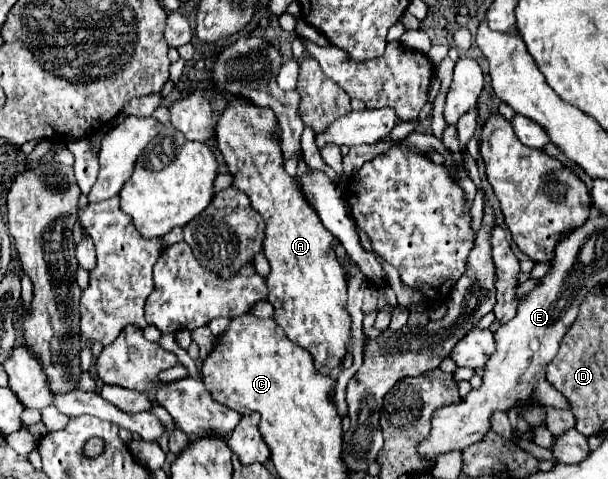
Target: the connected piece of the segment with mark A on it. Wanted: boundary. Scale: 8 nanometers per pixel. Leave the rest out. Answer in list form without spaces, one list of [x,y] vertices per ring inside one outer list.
[[[219,90],[217,94],[227,100],[227,108],[215,126],[217,146],[235,178],[233,186],[249,196],[251,206],[267,224],[263,252],[271,264],[267,300],[275,308],[273,320],[291,342],[313,354],[321,374],[331,374],[331,370],[341,364],[351,336],[351,316],[345,306],[347,282],[333,250],[333,236],[323,228],[317,212],[303,196],[297,178],[289,176],[283,168],[285,158],[277,138],[279,124],[271,108],[247,104],[231,96],[231,92]]]

